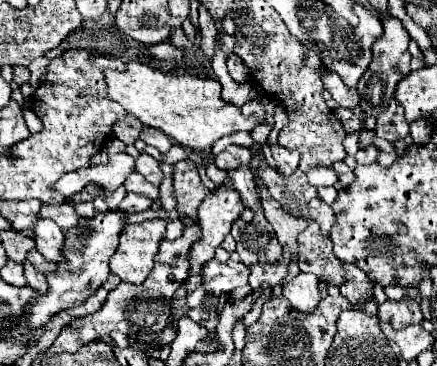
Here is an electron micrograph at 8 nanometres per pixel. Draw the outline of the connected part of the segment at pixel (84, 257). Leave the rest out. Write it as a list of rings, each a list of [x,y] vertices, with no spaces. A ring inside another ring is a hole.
[[[95,211],[93,219],[81,219],[77,227],[73,227],[71,231],[65,233],[67,261],[61,263],[55,273],[47,275],[49,293],[39,295],[31,303],[31,307],[29,307],[29,327],[31,329],[39,327],[39,325],[47,325],[55,313],[81,305],[89,295],[93,295],[97,291],[97,287],[109,275],[109,255],[117,249],[117,239],[119,239],[123,225],[125,225],[125,221],[123,221],[121,211],[107,211],[107,213]]]

